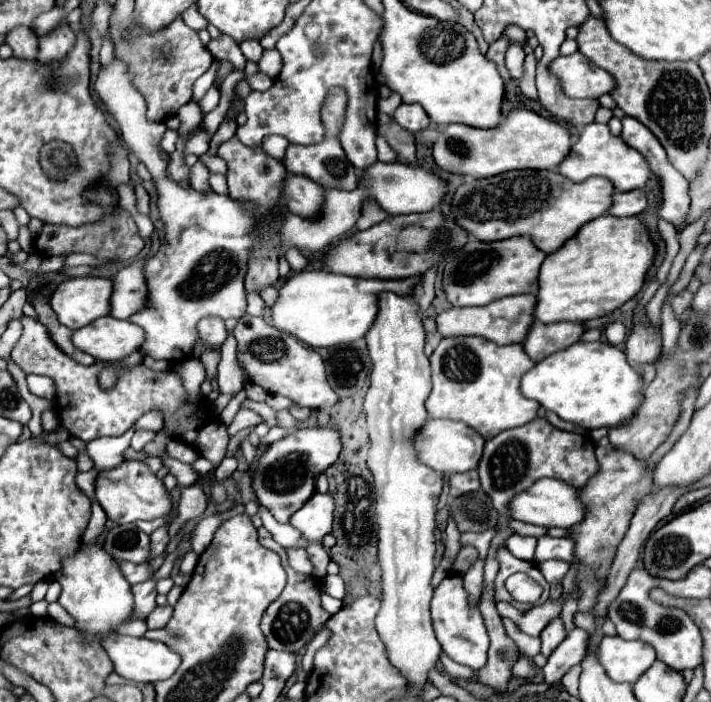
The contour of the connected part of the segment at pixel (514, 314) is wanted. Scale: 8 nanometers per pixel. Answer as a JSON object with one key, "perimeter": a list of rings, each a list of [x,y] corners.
{"perimeter":[[[520,294],[510,298],[494,300],[486,306],[478,308],[450,308],[436,318],[440,336],[484,336],[496,344],[514,344],[524,342],[532,322],[534,322],[534,308],[536,308],[536,294]]]}

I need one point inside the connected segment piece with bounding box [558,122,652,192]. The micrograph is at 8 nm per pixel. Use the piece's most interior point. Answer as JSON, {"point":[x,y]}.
{"point":[598,152]}

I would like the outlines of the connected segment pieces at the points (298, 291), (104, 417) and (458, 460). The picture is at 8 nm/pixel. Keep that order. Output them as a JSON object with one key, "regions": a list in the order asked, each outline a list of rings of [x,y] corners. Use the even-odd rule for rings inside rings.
{"regions":[[[[326,270],[296,272],[280,286],[280,298],[272,306],[272,320],[276,328],[292,334],[300,342],[312,348],[332,348],[336,344],[350,344],[366,336],[378,314],[378,294],[382,290],[396,290],[398,296],[414,292],[418,278],[380,280],[380,278],[356,278],[346,274],[334,274]]],[[[23,315],[20,319],[23,325],[22,336],[12,350],[12,360],[26,372],[26,374],[42,374],[56,382],[56,400],[54,410],[58,422],[84,442],[96,440],[100,436],[120,436],[132,424],[150,410],[160,410],[163,415],[164,427],[172,437],[178,437],[180,442],[196,446],[198,432],[218,418],[212,412],[212,406],[206,402],[202,394],[196,400],[190,400],[186,388],[182,386],[182,378],[176,370],[156,372],[146,368],[144,364],[136,364],[130,370],[120,370],[118,380],[112,388],[102,388],[98,384],[98,374],[108,362],[94,362],[92,366],[84,366],[70,356],[66,356],[52,340],[44,324]]],[[[430,420],[424,426],[424,432],[420,434],[420,440],[416,440],[416,450],[420,452],[420,462],[428,464],[430,468],[442,472],[442,474],[454,474],[454,472],[470,472],[478,468],[478,462],[482,458],[486,440],[468,424],[456,422],[456,420]]]]}

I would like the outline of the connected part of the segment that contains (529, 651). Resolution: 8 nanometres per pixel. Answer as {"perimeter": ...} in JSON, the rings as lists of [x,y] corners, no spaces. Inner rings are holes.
{"perimeter":[[[504,620],[504,626],[506,626],[506,632],[508,632],[508,634],[514,638],[514,642],[518,644],[518,648],[520,648],[520,652],[522,652],[524,656],[534,658],[536,654],[540,654],[540,640],[538,640],[538,638],[524,636],[524,634],[516,632],[516,628],[512,628],[512,624],[508,624],[506,620]]]}

